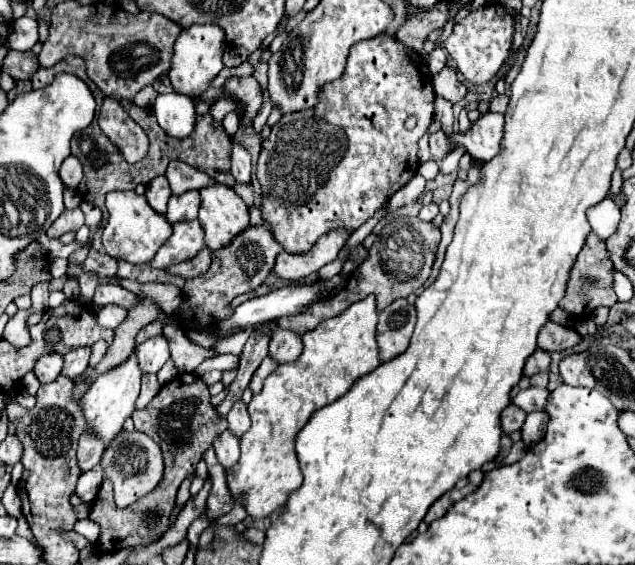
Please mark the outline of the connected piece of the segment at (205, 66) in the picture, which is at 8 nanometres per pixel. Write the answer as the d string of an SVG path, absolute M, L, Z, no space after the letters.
M193 25L187 31L183 31L175 43L175 55L171 61L169 79L175 89L175 93L187 95L195 101L201 99L201 95L211 87L217 73L223 69L223 53L225 53L225 33L217 25Z

